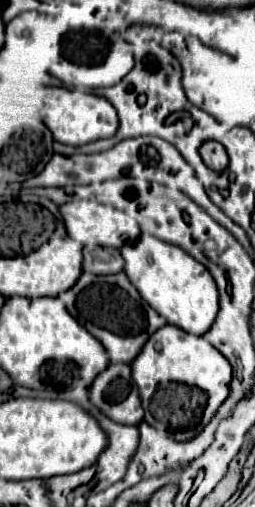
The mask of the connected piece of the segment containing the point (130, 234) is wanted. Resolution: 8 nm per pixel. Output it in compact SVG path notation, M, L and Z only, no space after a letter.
M70 201L60 207L64 215L64 223L68 225L68 235L80 241L82 245L102 245L102 247L116 247L134 241L140 237L140 225L128 217L124 211L114 209L112 205L102 205L96 201Z

